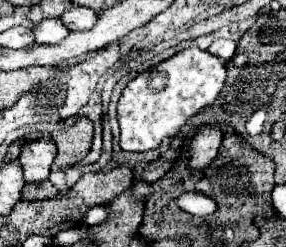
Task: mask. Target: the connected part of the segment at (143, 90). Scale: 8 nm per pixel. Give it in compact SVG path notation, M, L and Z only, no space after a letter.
M188 46L168 60L140 72L126 84L118 100L120 148L126 152L148 152L158 148L164 138L172 138L188 118L218 98L224 80L226 66L198 46Z

